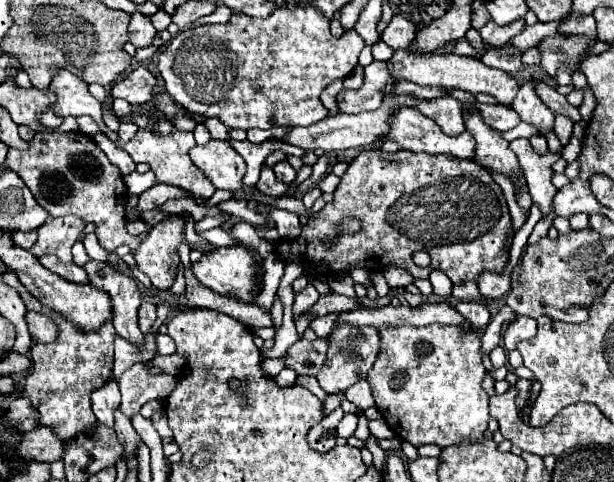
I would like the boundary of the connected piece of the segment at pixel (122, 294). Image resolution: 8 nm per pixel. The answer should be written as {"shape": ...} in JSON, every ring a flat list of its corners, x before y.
{"shape":[[89,261,85,267,89,285,105,291,113,303,113,325,117,333,133,343,143,341,143,333,137,325,137,309,141,303,141,293,133,277,115,271,111,265,101,261]]}

